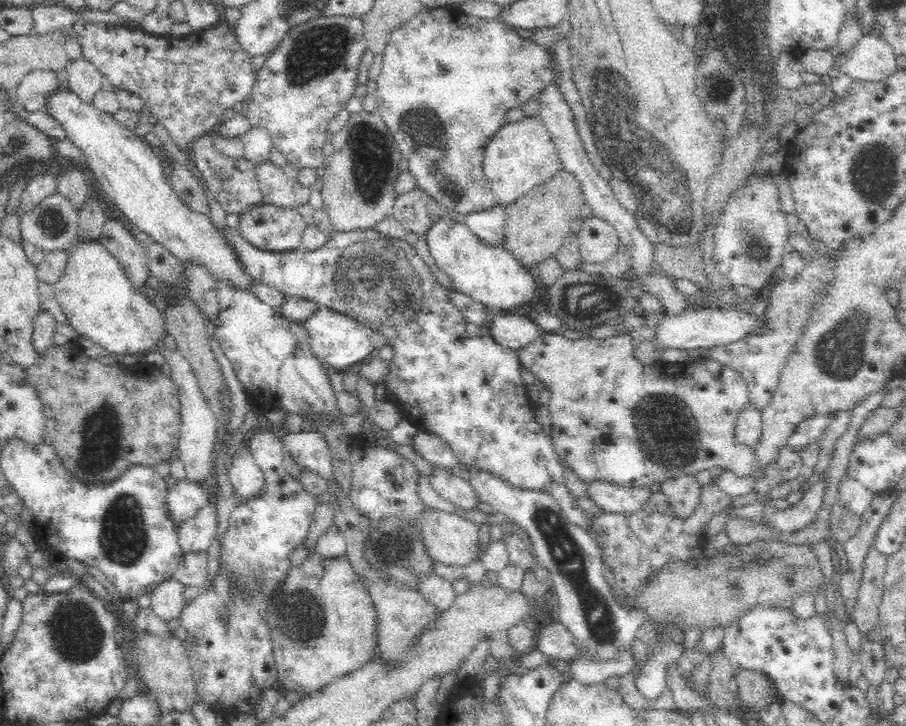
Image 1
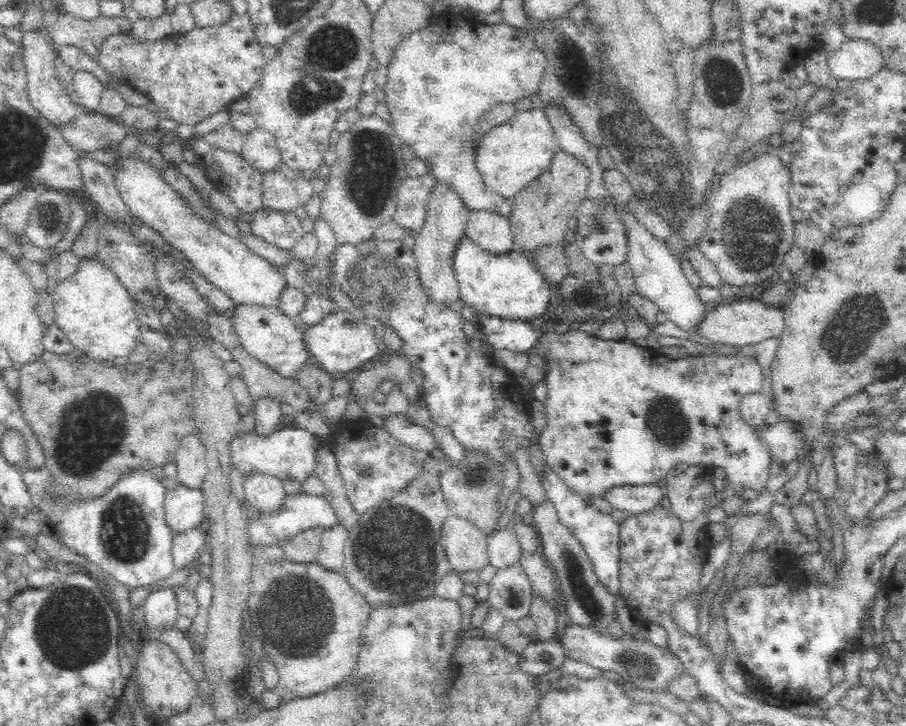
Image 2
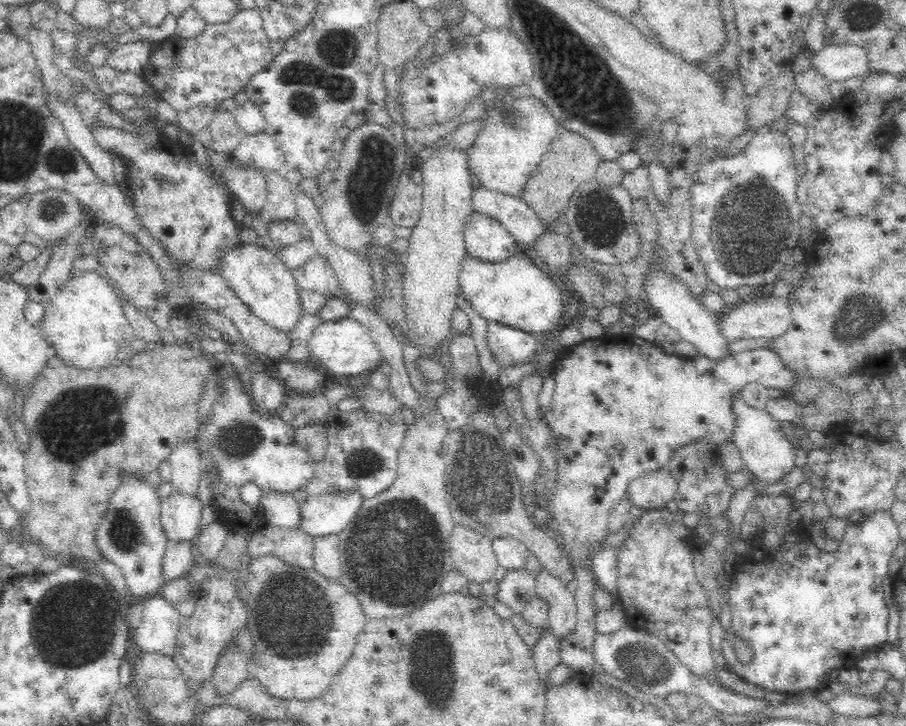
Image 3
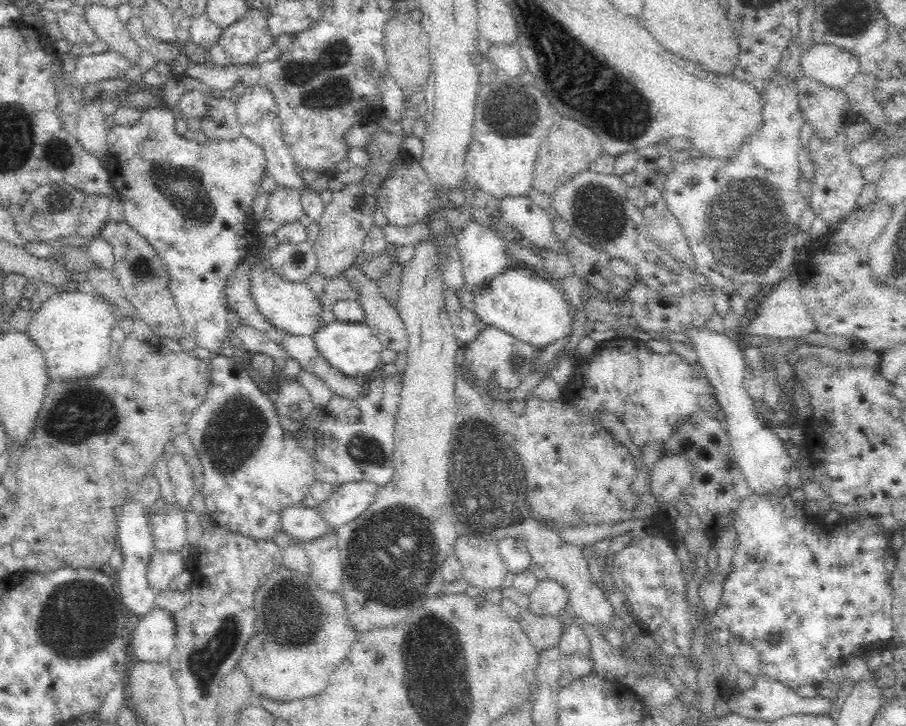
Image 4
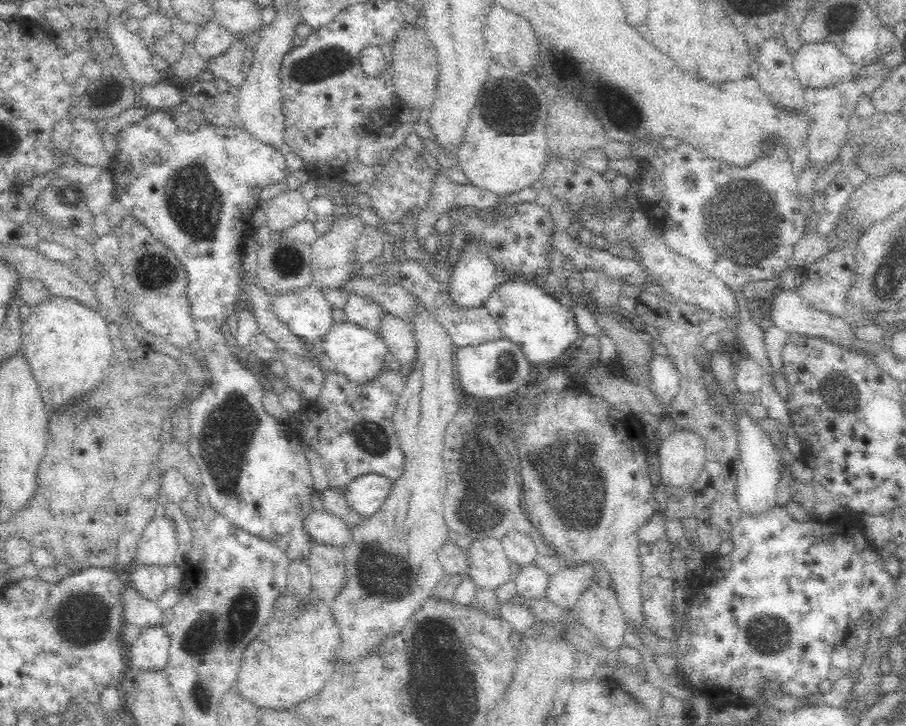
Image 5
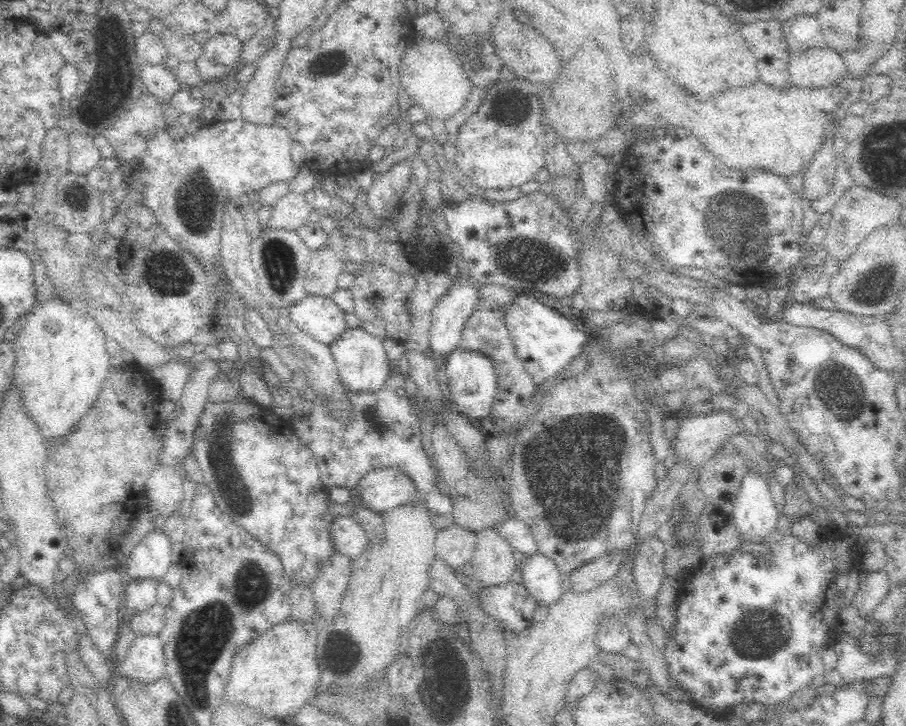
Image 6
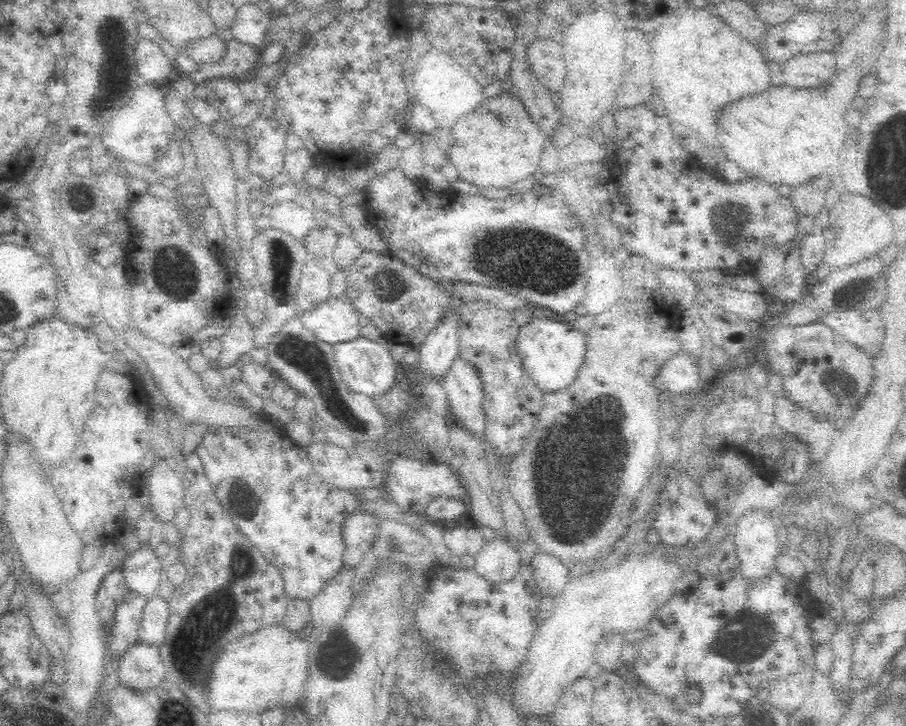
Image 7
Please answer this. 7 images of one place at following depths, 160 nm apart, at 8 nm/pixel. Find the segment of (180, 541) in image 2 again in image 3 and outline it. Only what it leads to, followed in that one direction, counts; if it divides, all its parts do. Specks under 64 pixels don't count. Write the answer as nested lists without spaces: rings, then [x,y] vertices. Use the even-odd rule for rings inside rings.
[[[167,541],[166,548],[160,558],[160,576],[162,582],[172,580],[180,576],[188,577],[195,564],[193,548],[194,542],[174,543]]]

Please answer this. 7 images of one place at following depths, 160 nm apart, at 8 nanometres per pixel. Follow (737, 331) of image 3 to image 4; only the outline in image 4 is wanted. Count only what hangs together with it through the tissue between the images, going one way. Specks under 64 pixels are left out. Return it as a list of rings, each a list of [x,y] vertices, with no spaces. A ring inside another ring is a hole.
[[[795,274],[770,287],[765,292],[764,301],[757,310],[756,318],[750,321],[749,332],[751,334],[768,335],[771,338],[800,338],[810,332],[818,331],[818,325],[814,317],[810,315],[808,306],[802,302],[799,289],[799,279]]]

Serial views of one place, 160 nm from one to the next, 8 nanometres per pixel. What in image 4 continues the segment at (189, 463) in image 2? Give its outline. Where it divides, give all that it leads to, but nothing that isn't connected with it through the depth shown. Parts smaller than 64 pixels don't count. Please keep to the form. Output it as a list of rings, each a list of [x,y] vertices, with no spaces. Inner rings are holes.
[[[171,451],[166,466],[168,467],[168,478],[170,478],[176,502],[182,510],[188,510],[189,502],[196,491],[192,478],[193,472],[188,462],[173,451]]]

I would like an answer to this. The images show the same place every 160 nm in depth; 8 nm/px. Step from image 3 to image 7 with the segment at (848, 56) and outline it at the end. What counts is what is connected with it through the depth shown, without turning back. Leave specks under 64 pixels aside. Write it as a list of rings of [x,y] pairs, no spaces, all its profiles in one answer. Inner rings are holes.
[[[816,51],[813,53],[800,53],[784,61],[784,64],[770,62],[769,71],[772,76],[772,84],[790,84],[794,88],[814,88],[826,83],[835,74],[837,59],[832,51]]]

